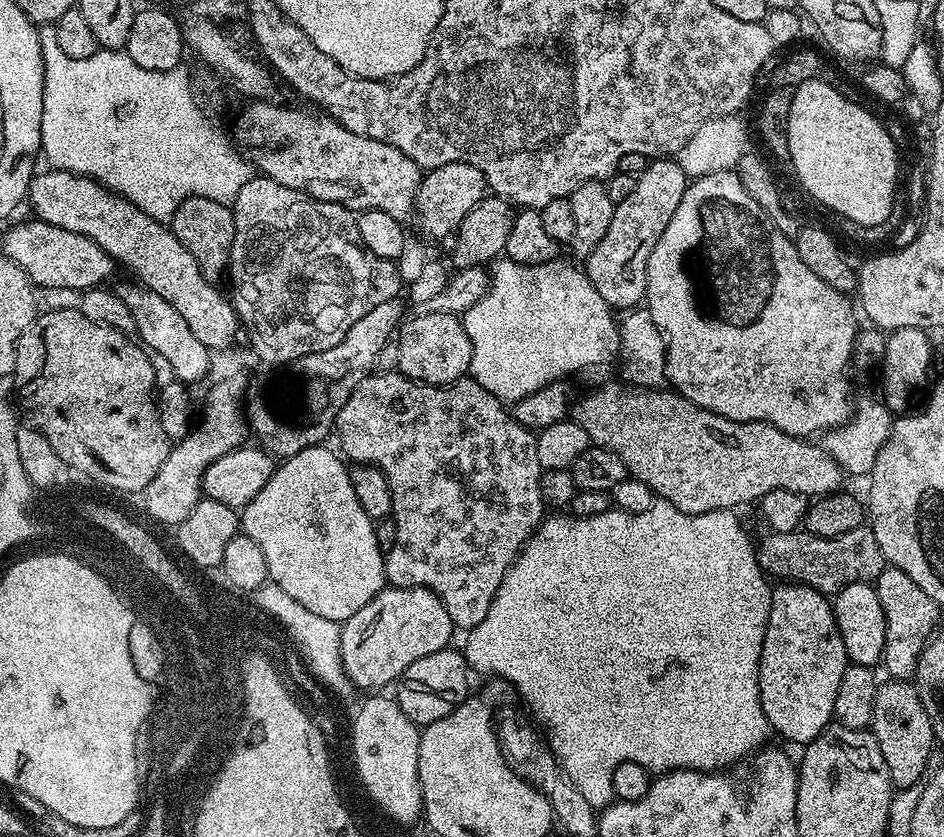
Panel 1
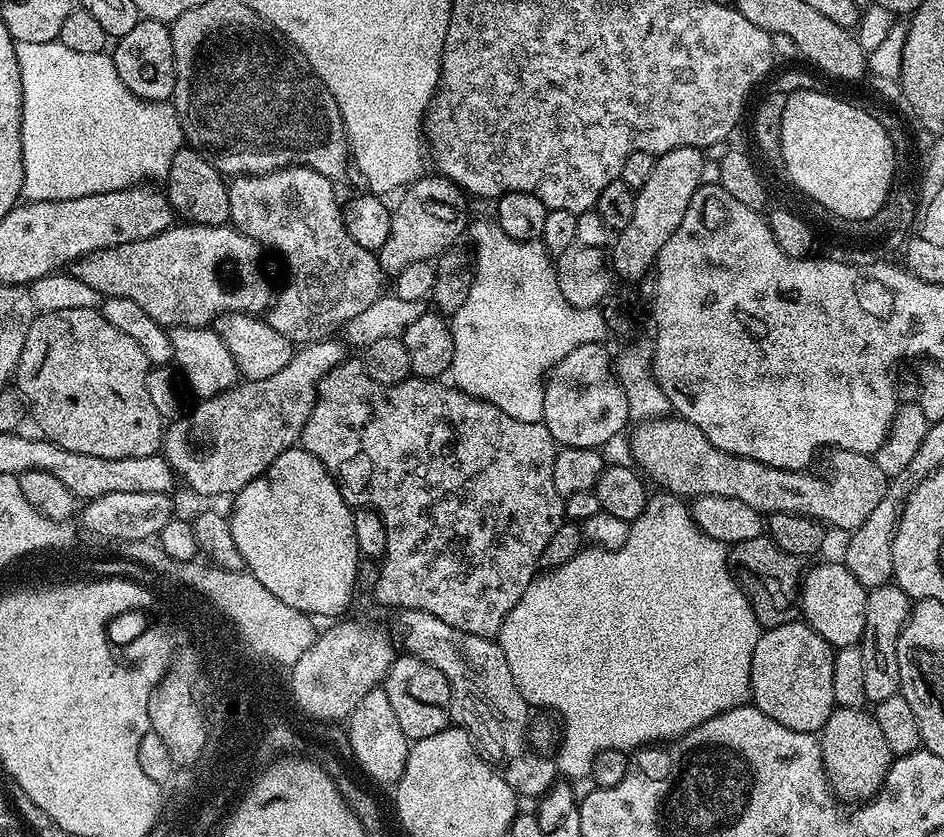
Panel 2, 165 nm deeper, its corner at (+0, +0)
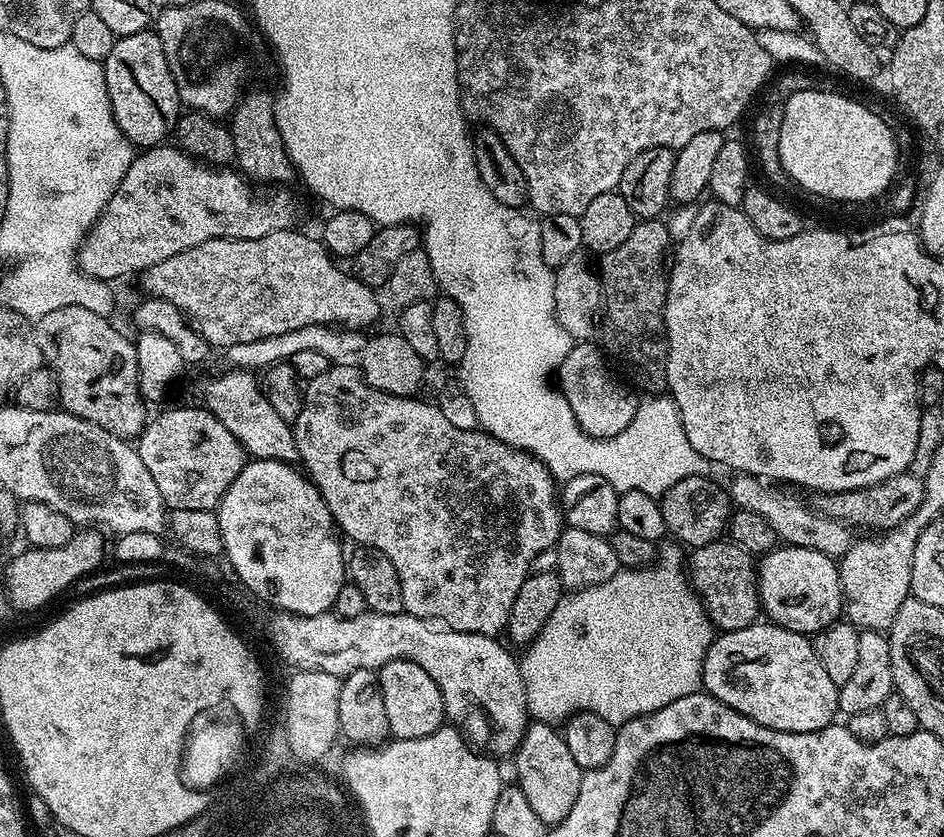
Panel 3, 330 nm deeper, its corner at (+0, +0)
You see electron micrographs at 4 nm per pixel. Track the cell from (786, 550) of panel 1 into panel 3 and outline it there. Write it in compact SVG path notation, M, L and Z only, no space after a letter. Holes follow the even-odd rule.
M728 538L715 540L706 546L698 546L687 553L686 575L693 592L700 597L704 613L711 620L713 629L733 632L761 619L760 591L756 588L757 571L753 553L732 543Z

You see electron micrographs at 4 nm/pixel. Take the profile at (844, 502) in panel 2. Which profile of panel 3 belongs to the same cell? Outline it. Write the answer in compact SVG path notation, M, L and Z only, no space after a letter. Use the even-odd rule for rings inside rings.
M912 471L899 472L896 476L886 478L882 482L878 482L874 486L866 486L858 490L846 490L845 492L834 492L831 494L820 494L815 497L814 507L817 512L823 516L829 516L832 520L841 520L843 524L860 528L876 528L872 530L887 530L898 526L910 514L914 514L914 510L918 510L918 506L924 501L924 482L919 476L915 476Z

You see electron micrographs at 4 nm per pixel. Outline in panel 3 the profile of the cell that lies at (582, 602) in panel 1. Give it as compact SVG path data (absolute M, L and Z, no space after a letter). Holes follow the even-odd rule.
M676 548L662 549L660 557L649 568L624 566L614 574L614 578L606 578L606 582L589 588L578 588L561 595L558 606L554 606L554 614L550 614L550 618L546 618L546 624L532 639L532 643L523 649L524 657L521 655L518 660L522 682L525 684L528 714L533 721L556 726L576 712L593 712L598 714L598 718L606 718L606 722L619 726L627 720L633 720L639 716L649 716L654 710L662 710L662 706L670 706L670 702L674 702L686 694L701 691L704 679L704 659L708 653L708 647L713 642L714 629L711 620L704 613L704 605L701 604L700 597L692 590L685 565L682 563L682 552L680 556L679 550L681 551L681 549Z

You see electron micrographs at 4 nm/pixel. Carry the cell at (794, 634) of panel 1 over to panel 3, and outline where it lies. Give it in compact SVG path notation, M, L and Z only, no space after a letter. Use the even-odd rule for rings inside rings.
M757 622L742 630L720 632L708 647L704 659L703 691L718 698L726 706L738 710L746 718L779 732L813 732L827 728L837 719L840 690L830 682L818 654L814 654L812 641L803 632L791 632L771 622Z

